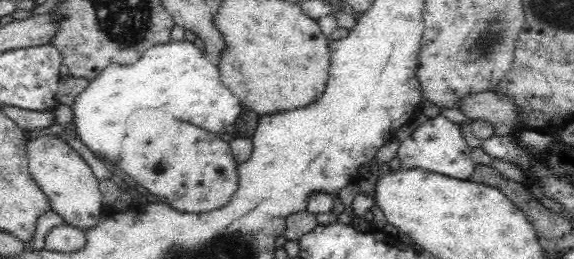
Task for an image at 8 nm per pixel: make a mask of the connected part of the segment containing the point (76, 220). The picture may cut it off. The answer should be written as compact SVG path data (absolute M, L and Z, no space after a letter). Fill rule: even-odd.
M54 135L41 136L35 140L28 139L26 152L28 152L30 176L47 197L51 210L55 211L69 226L84 231L90 227L96 227L104 210L103 195L99 190L100 182L96 180L90 166L82 160L78 152L75 152L68 144Z

